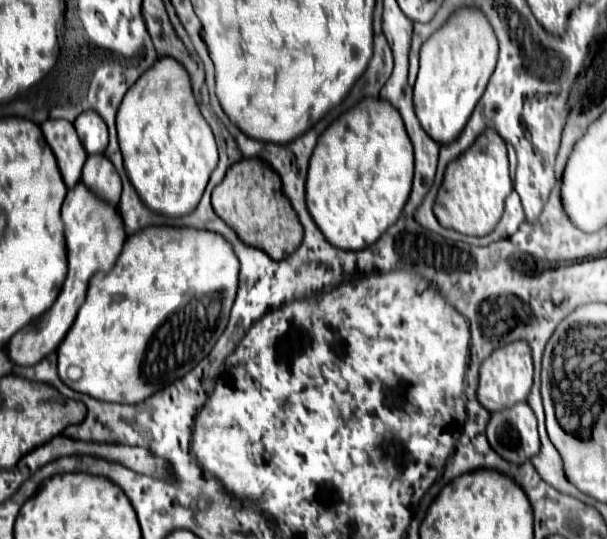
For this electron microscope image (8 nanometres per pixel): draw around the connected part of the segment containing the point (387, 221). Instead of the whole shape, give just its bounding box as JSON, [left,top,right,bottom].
[307,98,413,250]

